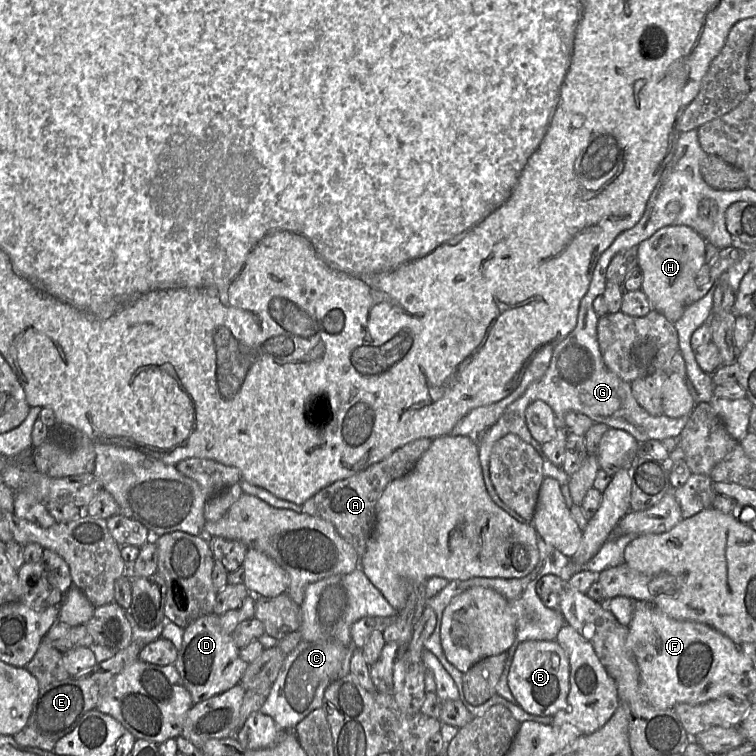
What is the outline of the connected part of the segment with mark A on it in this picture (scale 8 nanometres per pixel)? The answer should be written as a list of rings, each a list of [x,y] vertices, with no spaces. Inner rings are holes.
[[[420,438],[397,450],[367,469],[336,481],[321,489],[302,505],[302,512],[332,523],[342,538],[350,543],[361,557],[376,523],[376,504],[385,488],[392,481],[408,474],[430,448],[433,439]]]

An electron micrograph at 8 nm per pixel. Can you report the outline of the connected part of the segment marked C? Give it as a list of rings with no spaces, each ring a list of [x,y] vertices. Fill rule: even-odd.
[[[359,567],[349,574],[333,575],[307,585],[300,608],[302,613],[299,629],[301,640],[296,648],[286,656],[269,694],[259,710],[261,713],[269,715],[281,730],[294,731],[297,724],[308,714],[322,707],[327,687],[334,680],[350,673],[350,660],[357,648],[352,642],[351,626],[363,617],[395,617],[398,613]]]

